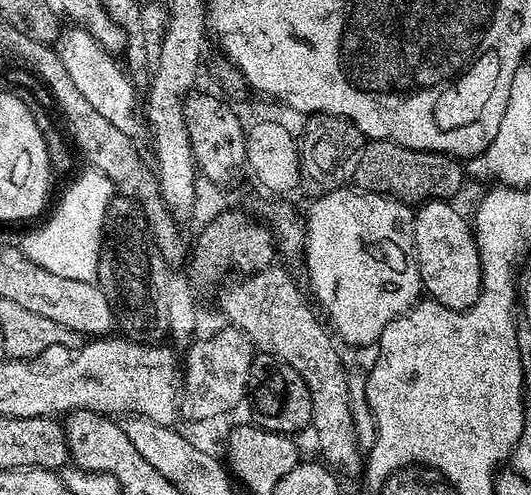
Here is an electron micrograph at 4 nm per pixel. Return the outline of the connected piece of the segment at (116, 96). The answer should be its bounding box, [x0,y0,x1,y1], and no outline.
[58,26,146,138]

